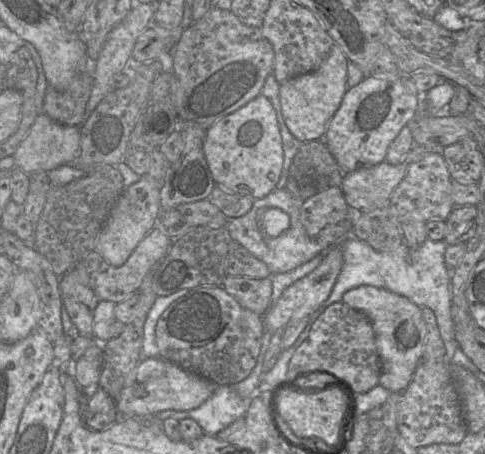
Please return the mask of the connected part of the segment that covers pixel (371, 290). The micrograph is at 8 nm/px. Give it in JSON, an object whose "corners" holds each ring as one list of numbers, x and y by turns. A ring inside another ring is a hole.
{"corners":[[359,286,347,291,342,303,363,312,371,321,381,358,379,385,391,392,403,392,410,384,416,367,423,359,426,324,421,307,408,298,374,286]]}

